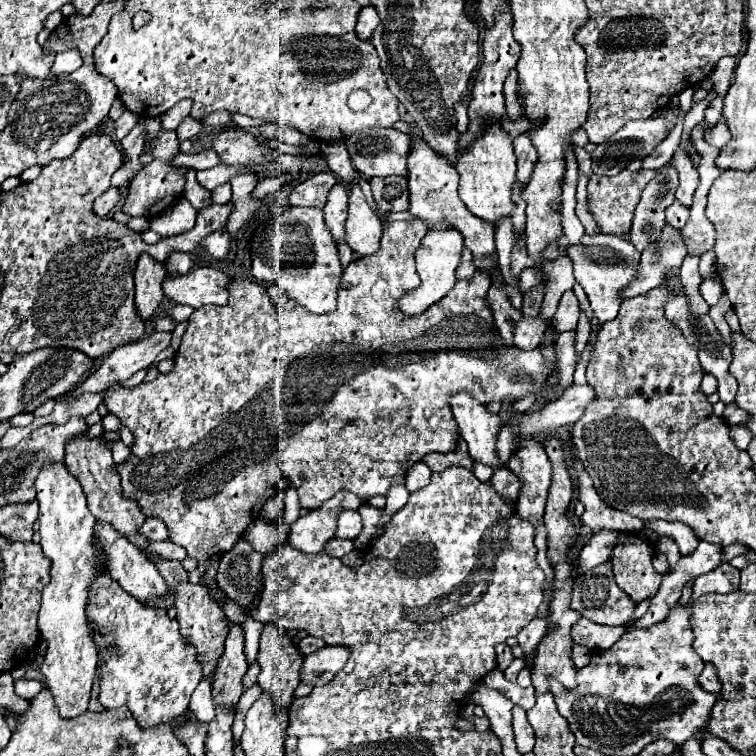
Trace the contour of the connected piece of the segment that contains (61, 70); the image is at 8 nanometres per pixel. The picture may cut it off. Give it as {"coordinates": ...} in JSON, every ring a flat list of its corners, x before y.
{"coordinates":[[72,48,72,50,58,52,58,54,56,54,52,72,54,72,54,74,68,74,68,72,74,72,80,64,82,64,82,60,80,60,80,52,76,52,76,50]]}

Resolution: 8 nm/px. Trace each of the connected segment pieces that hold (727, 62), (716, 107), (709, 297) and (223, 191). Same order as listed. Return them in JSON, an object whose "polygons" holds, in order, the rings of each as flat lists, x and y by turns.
{"polygons":[[[725,56,718,61,716,70,712,72,712,82,714,82,714,90,718,92,718,96,726,96,726,90,729,90,733,75,736,68,736,58,733,56]],[[714,98,708,102,708,108,706,108,706,120,710,124,716,124,720,120,720,112,722,112,722,98]],[[712,276,712,278,704,280,702,286,700,286,700,294,702,294,702,298,704,298,708,304,716,304,716,302,720,300,722,292,724,292,724,288,722,288,718,276]],[[226,183,212,191,212,201,213,203,224,205,230,202,231,195,231,186]]]}

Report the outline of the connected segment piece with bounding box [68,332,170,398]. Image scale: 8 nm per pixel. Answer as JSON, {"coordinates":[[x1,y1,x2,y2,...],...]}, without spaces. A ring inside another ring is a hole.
{"coordinates":[[154,332,150,336,144,336,144,340,136,340,136,344,126,344,122,348,116,348,112,354,100,360,96,370,90,372,90,376,84,382,80,382,72,392,68,392,68,398,76,398,84,392,96,394,116,382,128,380,138,370,150,368,156,362,154,358,164,348,168,348,168,344,170,344,170,332]]}

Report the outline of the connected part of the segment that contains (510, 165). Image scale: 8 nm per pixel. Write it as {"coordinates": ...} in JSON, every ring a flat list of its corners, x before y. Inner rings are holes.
{"coordinates":[[496,124,496,128,488,128,488,132,480,136,480,140,474,140,472,148,458,156,456,170,460,174,460,200,472,214,492,224,496,224,498,218,512,214,514,204,510,196,512,182,516,180,516,154,512,148,512,140,504,132,502,124]]}

